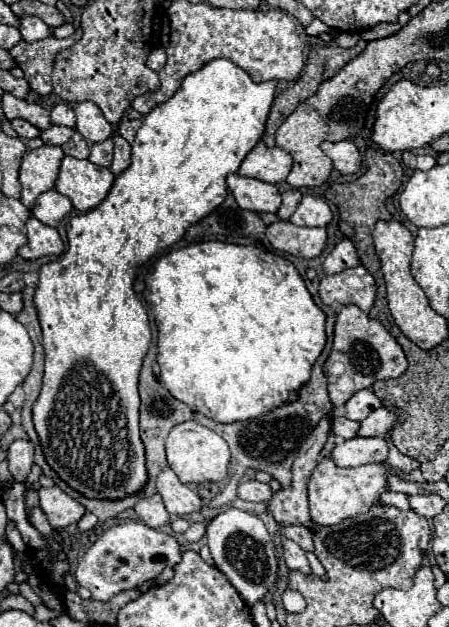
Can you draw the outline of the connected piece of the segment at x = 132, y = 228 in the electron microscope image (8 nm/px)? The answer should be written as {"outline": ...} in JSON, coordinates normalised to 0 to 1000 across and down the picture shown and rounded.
{"outline":[[[472,94],[459,104],[450,104],[441,113],[423,116],[410,123],[401,142],[388,148],[383,158],[374,158],[370,164],[356,164],[347,171],[339,171],[334,180],[321,183],[316,203],[303,212],[303,222],[294,228],[294,260],[281,273],[272,273],[241,314],[209,330],[205,337],[178,340],[156,346],[151,352],[151,400],[134,407],[134,413],[111,416],[102,423],[89,426],[89,451],[76,470],[76,486],[85,493],[85,506],[89,506],[89,518],[94,518],[94,550],[100,563],[98,576],[98,611],[94,611],[94,624],[85,640],[76,643],[76,681],[85,687],[89,707],[94,707],[94,719],[102,726],[102,735],[111,738],[111,745],[134,758],[138,767],[147,767],[156,777],[165,777],[169,783],[187,786],[192,793],[218,793],[218,796],[267,796],[281,793],[307,780],[316,780],[316,774],[325,770],[325,742],[321,742],[321,710],[312,703],[307,694],[307,649],[312,649],[312,633],[307,633],[307,595],[316,585],[316,573],[330,560],[330,550],[339,544],[334,534],[334,515],[330,515],[330,499],[316,490],[316,483],[307,480],[298,461],[294,461],[294,448],[298,448],[298,435],[303,426],[316,423],[321,416],[330,416],[343,404],[388,391],[392,384],[405,381],[405,375],[414,372],[414,365],[428,356],[441,356],[445,349],[454,349],[468,337],[477,337],[508,308],[503,298],[503,279],[526,276],[535,260],[543,257],[543,250],[561,241],[561,234],[579,225],[584,212],[588,212],[588,196],[601,177],[601,167],[610,161],[610,148],[615,148],[619,129],[601,126],[601,129],[584,129],[584,132],[566,132],[561,123],[526,107],[517,97],[508,94]]]}

